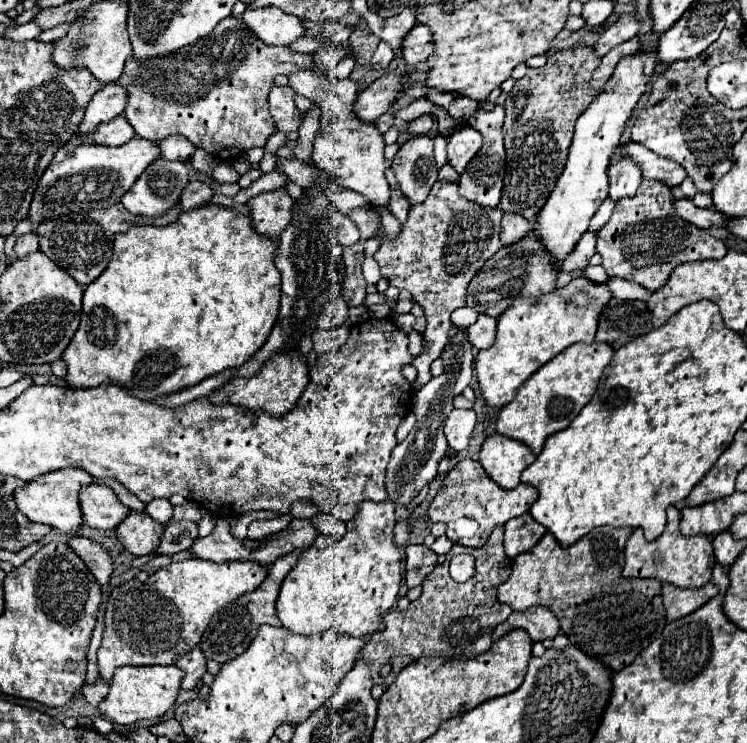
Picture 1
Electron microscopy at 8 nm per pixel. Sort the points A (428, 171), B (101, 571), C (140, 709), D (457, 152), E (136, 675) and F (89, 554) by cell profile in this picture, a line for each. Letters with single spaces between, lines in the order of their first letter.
A
B F
C E
D

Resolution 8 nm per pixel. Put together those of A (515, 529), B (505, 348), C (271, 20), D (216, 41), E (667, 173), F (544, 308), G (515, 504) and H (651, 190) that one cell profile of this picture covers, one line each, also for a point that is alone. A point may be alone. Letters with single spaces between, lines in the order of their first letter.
A
B F
C
D
E
G
H

